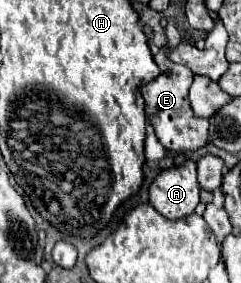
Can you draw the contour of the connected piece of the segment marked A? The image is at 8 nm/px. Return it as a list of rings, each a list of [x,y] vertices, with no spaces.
[[[186,159],[182,165],[160,171],[150,185],[150,203],[168,219],[192,215],[200,203],[196,163]]]

